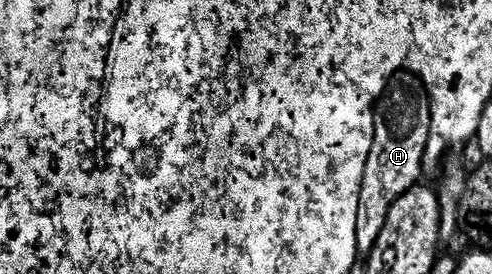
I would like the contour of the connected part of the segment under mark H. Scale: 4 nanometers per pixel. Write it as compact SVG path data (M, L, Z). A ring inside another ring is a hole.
M402 66L401 72L397 76L397 84L392 85L384 94L383 105L385 104L385 107L382 105L376 113L373 147L370 149L369 160L366 161L365 176L359 197L357 246L360 257L370 257L377 240L380 238L382 229L385 228L385 222L393 204L405 192L418 185L422 179L420 176L423 170L423 162L426 163L427 160L427 146L432 130L431 98L428 96L427 86L424 84L426 80L427 77L425 77L423 68Z

